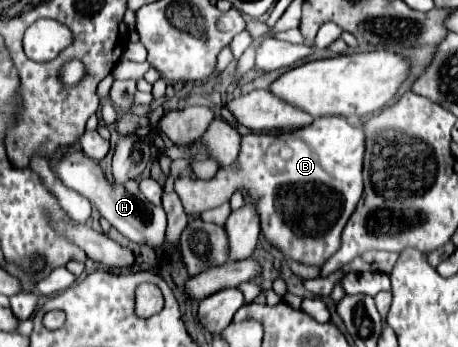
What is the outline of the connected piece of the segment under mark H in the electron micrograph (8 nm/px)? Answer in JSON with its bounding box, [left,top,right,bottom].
[55,150,167,248]

